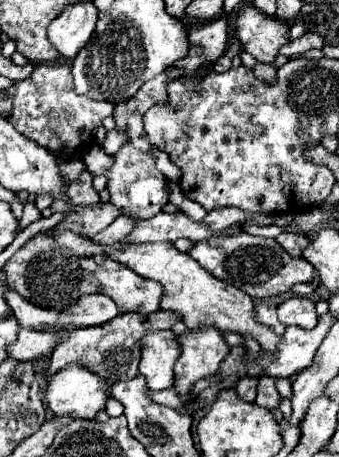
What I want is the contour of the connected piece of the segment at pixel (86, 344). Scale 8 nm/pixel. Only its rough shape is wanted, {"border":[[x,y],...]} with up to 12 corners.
{"border":[[125,313],[75,329],[43,375],[79,363],[109,383],[139,373],[141,339],[179,313]]}

